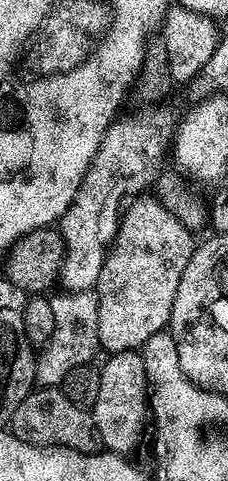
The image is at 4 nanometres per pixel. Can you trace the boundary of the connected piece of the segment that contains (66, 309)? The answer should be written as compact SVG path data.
M94 290L80 292L58 292L50 298L56 328L52 336L37 351L34 364L34 381L42 388L61 387L64 376L72 368L90 363L98 345L98 295Z

